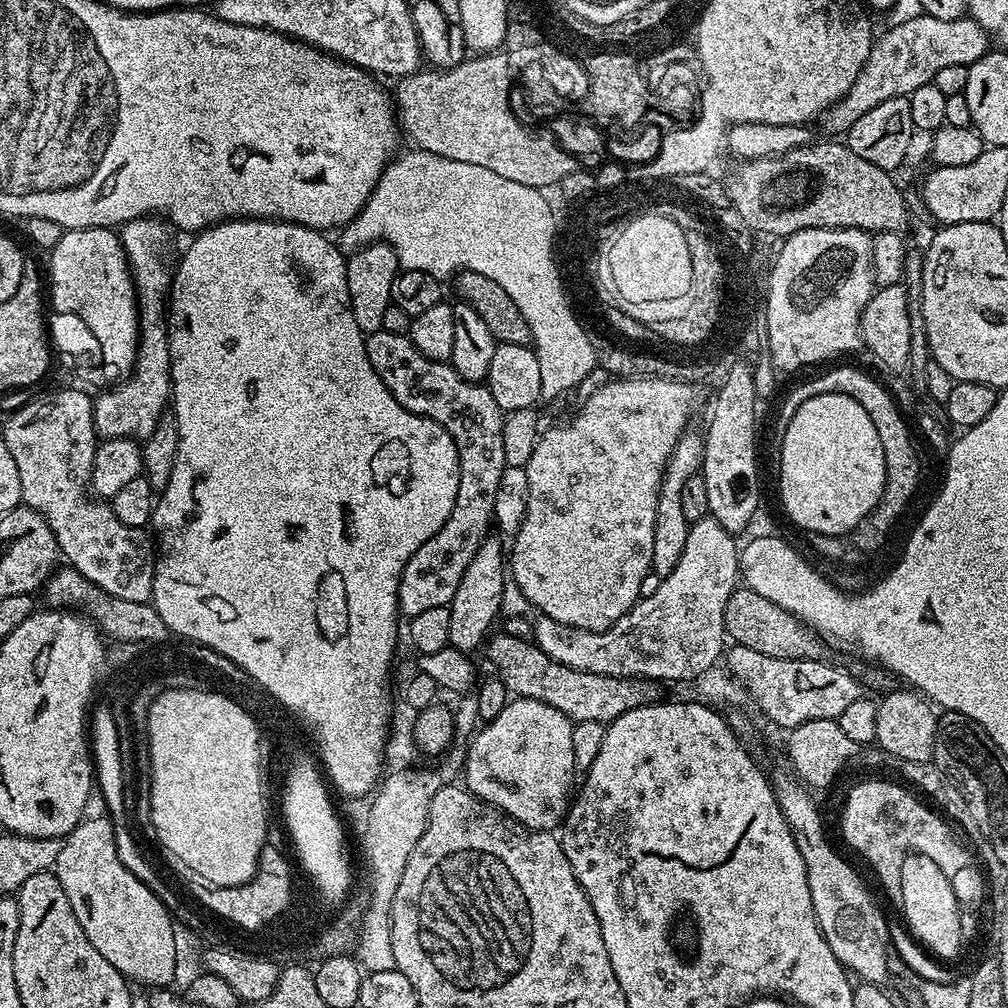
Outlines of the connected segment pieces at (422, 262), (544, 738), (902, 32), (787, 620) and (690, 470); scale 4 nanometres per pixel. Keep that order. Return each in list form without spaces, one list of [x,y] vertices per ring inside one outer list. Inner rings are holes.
[[[401,151],[389,163],[360,213],[351,224],[339,229],[340,251],[353,254],[370,244],[383,242],[396,252],[399,267],[404,270],[422,270],[441,278],[451,277],[461,270],[486,274],[486,278],[494,278],[494,282],[514,298],[514,306],[522,310],[522,318],[530,318],[532,314],[536,318],[536,310],[530,310],[530,306],[538,308],[540,300],[546,300],[546,284],[550,286],[550,276],[544,278],[544,272],[550,272],[548,266],[552,262],[548,259],[552,218],[540,196],[531,192],[530,186],[510,182],[510,178],[502,178],[483,166],[454,162],[429,152],[411,151]]]
[[[515,697],[504,705],[498,717],[487,721],[482,727],[481,731],[479,729],[473,735],[468,747],[462,771],[464,777],[466,776],[465,787],[480,800],[494,805],[525,828],[536,831],[557,829],[567,816],[575,785],[574,774],[577,767],[574,762],[573,721],[548,703]]]
[[[921,14],[901,24],[892,24],[889,29],[881,40],[879,37],[873,43],[870,58],[866,60],[866,66],[862,68],[862,74],[858,74],[854,86],[840,99],[840,103],[833,104],[824,113],[822,123],[830,131],[847,134],[850,126],[854,126],[866,110],[874,110],[874,106],[890,98],[909,97],[914,90],[918,90],[918,86],[933,83],[946,66],[973,64],[990,48],[988,32],[971,18],[943,20]]]
[[[746,586],[737,587],[730,594],[725,608],[724,630],[732,644],[750,646],[750,650],[758,650],[758,654],[766,654],[766,658],[819,660],[825,655],[825,641],[817,632],[803,624],[794,613],[782,610],[782,606],[770,602],[770,598],[762,598],[762,594]]]
[[[693,430],[685,431],[680,441],[674,446],[674,450],[668,459],[668,465],[664,468],[664,477],[660,483],[658,494],[658,506],[654,514],[654,558],[652,559],[652,572],[663,578],[678,566],[678,558],[682,558],[682,549],[686,546],[690,522],[686,513],[682,510],[682,485],[687,479],[697,475],[704,463],[705,437]]]

